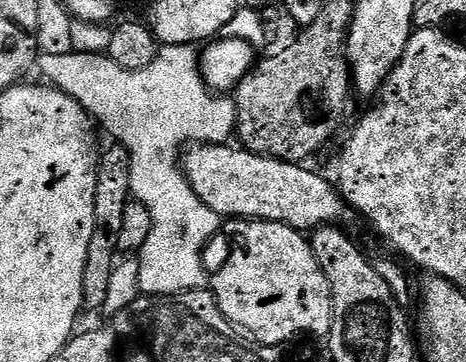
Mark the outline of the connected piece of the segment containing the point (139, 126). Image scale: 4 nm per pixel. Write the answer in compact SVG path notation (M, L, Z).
M76 24L72 30L75 51L68 55L41 53L36 61L37 71L40 70L53 87L79 101L99 127L103 127L130 154L129 191L137 203L150 208L154 223L152 234L148 234L148 242L140 250L140 278L143 289L154 296L171 296L177 292L205 289L208 276L206 280L206 264L202 261L202 255L205 254L210 239L217 234L218 227L224 224L224 220L198 197L180 163L180 153L190 145L227 143L231 139L229 136L235 135L238 126L238 105L225 95L215 94L202 79L200 52L195 45L161 45L153 62L140 70L132 71L104 54L109 51L112 36L113 31L107 25Z

